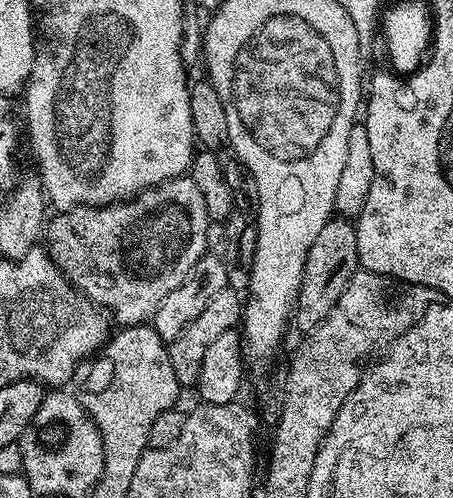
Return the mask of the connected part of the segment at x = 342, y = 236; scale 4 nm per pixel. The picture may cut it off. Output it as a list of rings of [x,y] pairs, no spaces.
[[[330,218],[319,230],[315,242],[311,242],[311,250],[307,250],[307,262],[303,266],[301,289],[295,305],[295,324],[308,334],[318,328],[331,314],[335,302],[347,290],[347,282],[359,271],[357,259],[357,230],[354,221],[349,218]]]

